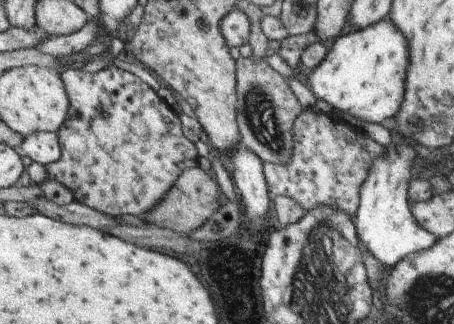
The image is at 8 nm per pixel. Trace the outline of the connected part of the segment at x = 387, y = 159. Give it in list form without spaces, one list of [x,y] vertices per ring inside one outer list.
[[[400,138],[398,145],[391,144],[389,147],[384,147],[384,153],[380,157],[374,158],[370,171],[361,183],[358,207],[352,220],[356,239],[360,242],[363,251],[369,252],[384,267],[393,267],[405,255],[411,255],[411,253],[426,249],[437,239],[431,233],[418,227],[408,208],[406,190],[408,189],[408,181],[413,178],[409,171],[411,162],[413,159],[416,160],[417,156],[415,156],[414,148],[402,144],[403,140],[405,141],[405,139]]]

